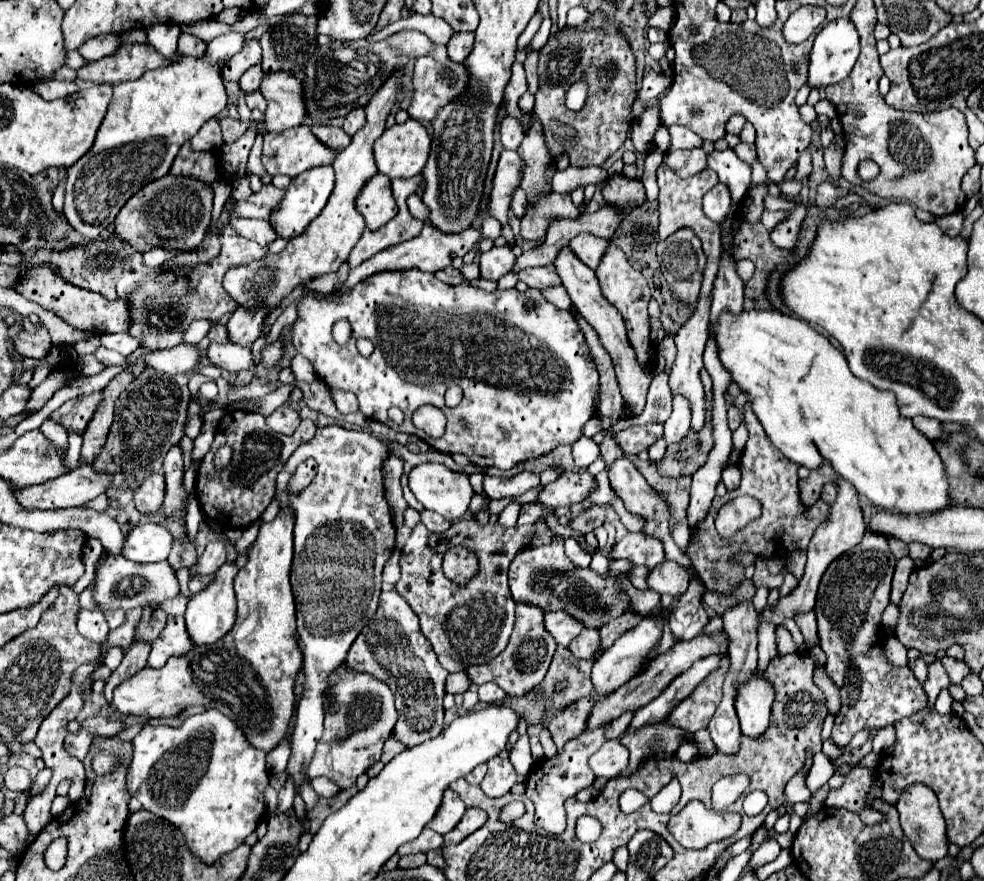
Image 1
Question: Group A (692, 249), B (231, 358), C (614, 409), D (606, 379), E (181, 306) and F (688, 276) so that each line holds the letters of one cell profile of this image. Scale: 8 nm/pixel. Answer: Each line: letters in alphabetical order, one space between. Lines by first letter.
A F
B
C D
E

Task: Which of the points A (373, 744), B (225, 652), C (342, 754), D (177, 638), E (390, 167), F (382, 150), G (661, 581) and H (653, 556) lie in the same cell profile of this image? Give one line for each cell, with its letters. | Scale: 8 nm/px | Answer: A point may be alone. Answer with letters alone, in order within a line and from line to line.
A C
B
D
E F
G
H

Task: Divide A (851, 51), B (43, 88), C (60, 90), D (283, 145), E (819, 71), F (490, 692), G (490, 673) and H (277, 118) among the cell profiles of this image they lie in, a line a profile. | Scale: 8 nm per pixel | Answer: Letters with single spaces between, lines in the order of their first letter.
A E
B C
D
F
G
H

